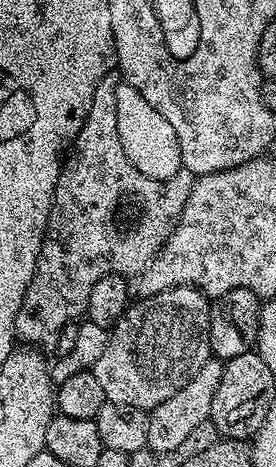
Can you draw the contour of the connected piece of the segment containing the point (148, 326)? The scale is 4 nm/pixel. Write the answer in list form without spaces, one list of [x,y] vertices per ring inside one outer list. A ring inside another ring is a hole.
[[[185,287],[170,288],[167,292],[145,297],[137,302],[131,303],[114,325],[108,346],[104,346],[104,354],[100,354],[92,371],[109,403],[149,410],[172,398],[172,394],[184,387],[198,373],[200,366],[211,359],[208,334],[211,301],[198,289]]]

